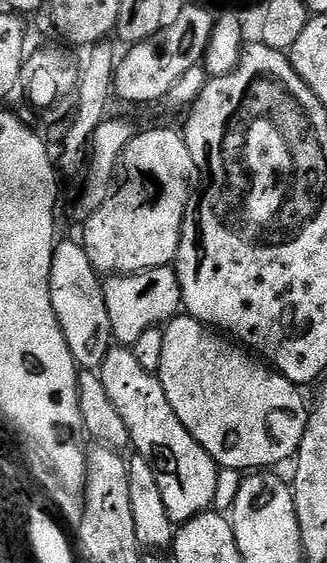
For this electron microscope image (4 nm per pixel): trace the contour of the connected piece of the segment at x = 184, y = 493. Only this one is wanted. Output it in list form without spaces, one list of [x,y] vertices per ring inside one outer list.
[[[115,345],[104,360],[101,368],[104,392],[108,392],[116,412],[120,412],[125,427],[128,428],[130,446],[136,454],[143,457],[151,465],[155,473],[156,483],[159,484],[160,494],[164,500],[164,508],[174,524],[183,524],[196,516],[209,511],[215,504],[214,497],[218,494],[218,474],[220,467],[212,460],[212,456],[198,441],[180,424],[180,420],[172,412],[172,404],[168,404],[168,396],[164,396],[164,388],[160,384],[157,373],[140,368],[140,360],[136,360],[133,349]]]

